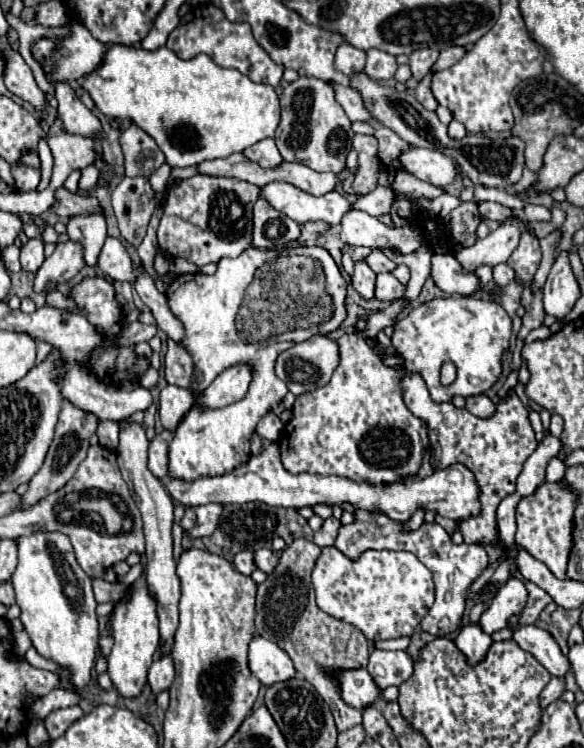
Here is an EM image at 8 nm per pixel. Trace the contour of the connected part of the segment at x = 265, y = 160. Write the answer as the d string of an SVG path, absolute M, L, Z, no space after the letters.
M263 139L263 141L255 143L255 147L247 147L247 151L243 151L243 155L247 159L251 159L253 163L259 163L261 167L277 167L283 161L273 139Z

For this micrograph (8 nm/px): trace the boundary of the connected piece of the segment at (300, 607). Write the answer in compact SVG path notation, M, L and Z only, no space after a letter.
M295 539L283 553L279 567L257 589L257 617L255 625L261 637L283 647L297 669L297 675L307 679L327 701L335 715L339 731L351 729L361 723L359 709L347 705L339 689L339 673L363 669L369 663L369 641L353 625L327 615L315 603L315 589L311 581L313 567L321 555L321 547L307 539Z

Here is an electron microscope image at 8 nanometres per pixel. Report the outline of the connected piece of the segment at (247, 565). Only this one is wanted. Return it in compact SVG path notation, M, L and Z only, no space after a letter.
M241 551L241 553L237 553L235 559L233 559L233 565L235 565L235 569L239 573L251 575L257 569L255 567L255 561L253 561L253 551Z

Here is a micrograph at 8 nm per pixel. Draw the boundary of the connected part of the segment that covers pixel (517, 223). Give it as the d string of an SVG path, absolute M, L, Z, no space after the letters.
M511 215L491 235L487 235L485 239L479 239L475 243L475 247L457 249L455 257L469 271L475 271L475 267L479 267L479 265L495 267L499 263L507 263L511 253L519 245L523 231L527 231L525 221Z

